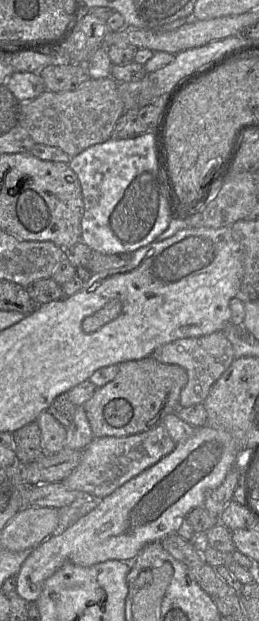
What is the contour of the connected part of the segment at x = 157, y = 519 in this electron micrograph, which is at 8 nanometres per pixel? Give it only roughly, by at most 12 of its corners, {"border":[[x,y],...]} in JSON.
{"border":[[226,431],[170,454],[36,546],[16,594],[67,562],[132,562],[240,464]]}

